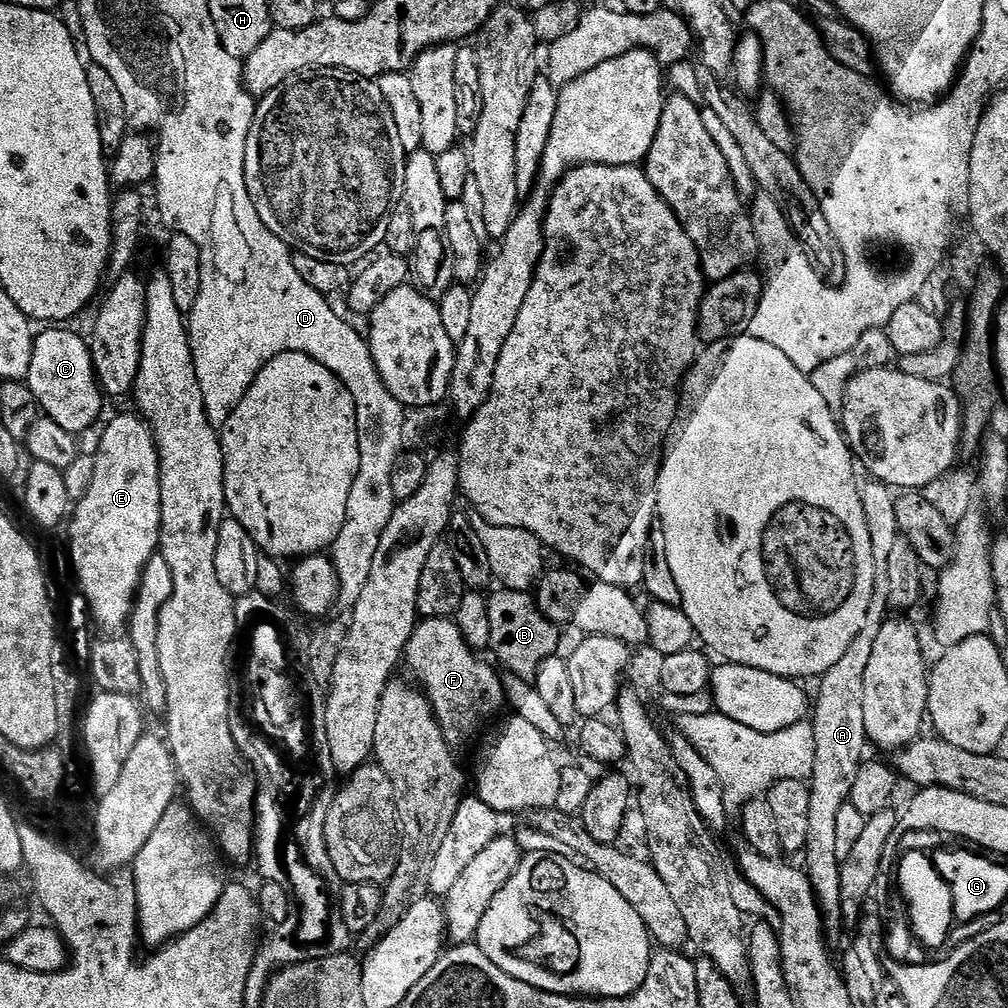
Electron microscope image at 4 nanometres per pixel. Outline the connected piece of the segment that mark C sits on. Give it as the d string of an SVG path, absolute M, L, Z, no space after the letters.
M48 326L36 339L33 362L26 373L26 383L32 388L43 415L58 422L62 430L83 434L100 416L104 408L102 391L94 363L94 352L76 332L67 332L64 326Z

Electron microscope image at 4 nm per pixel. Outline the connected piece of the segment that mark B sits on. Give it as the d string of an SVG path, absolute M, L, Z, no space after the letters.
M499 590L488 598L490 627L492 627L491 651L502 663L510 666L519 677L532 678L546 658L557 655L560 636L557 625L540 610L533 593Z

